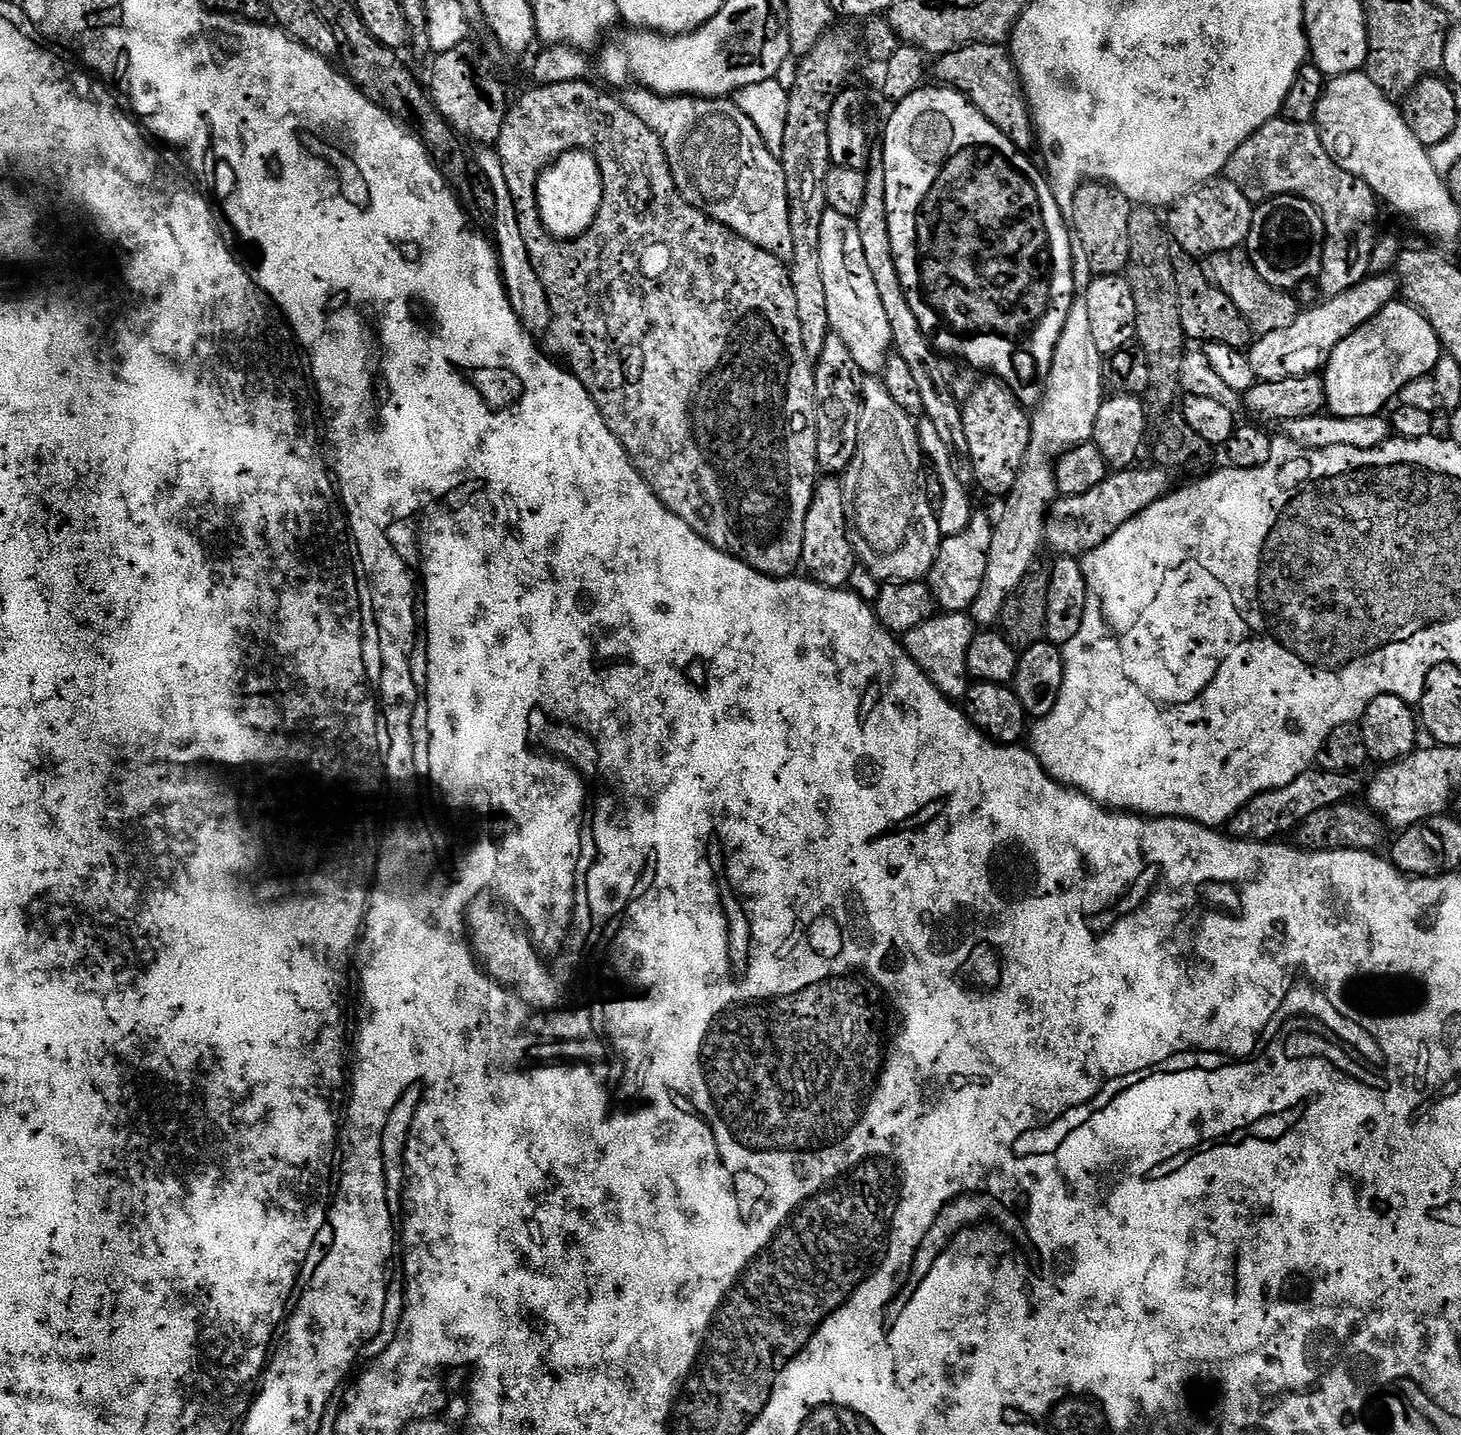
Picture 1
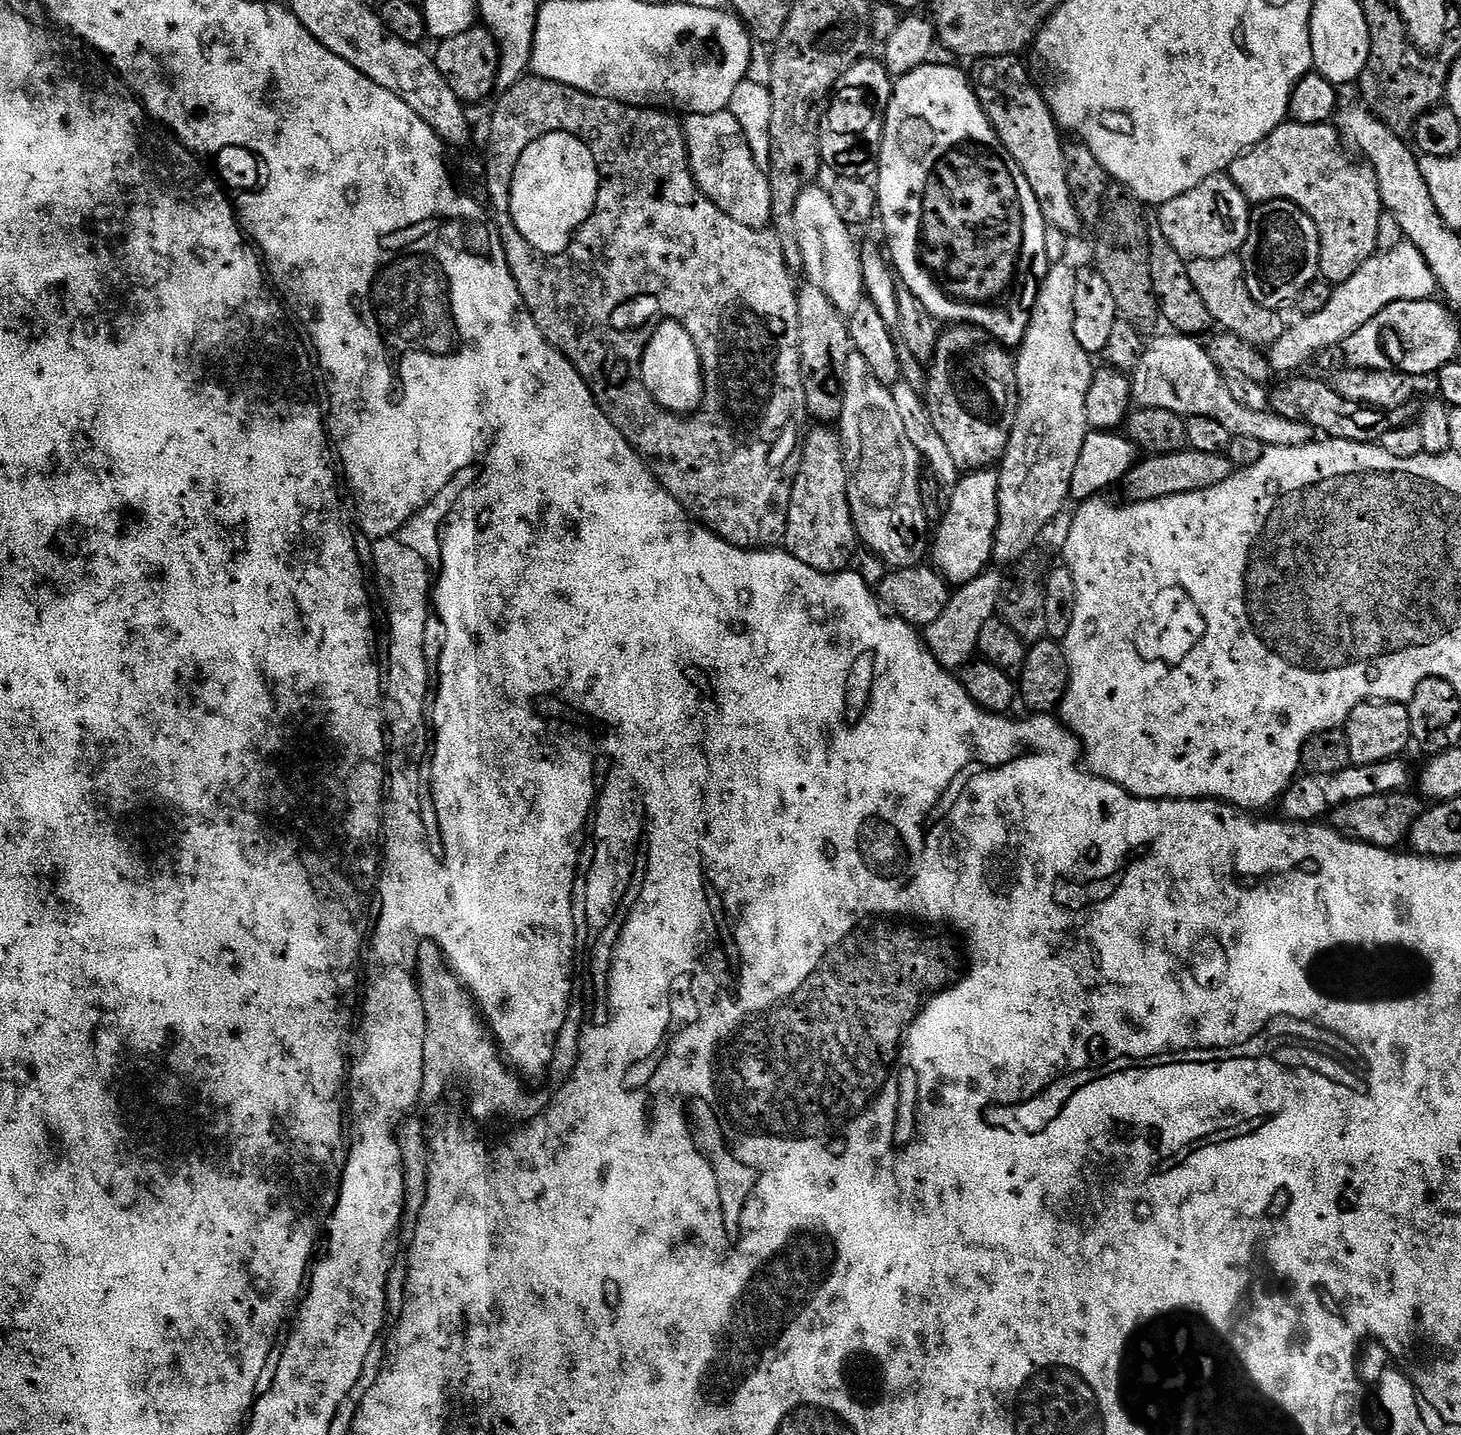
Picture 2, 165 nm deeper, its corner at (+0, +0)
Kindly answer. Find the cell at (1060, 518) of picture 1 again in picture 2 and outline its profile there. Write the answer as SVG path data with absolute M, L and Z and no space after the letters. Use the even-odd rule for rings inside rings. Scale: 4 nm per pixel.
M1193 450L1171 452L1165 456L1148 456L1141 459L1125 474L1122 489L1133 504L1142 504L1170 498L1174 494L1190 494L1194 490L1206 490L1210 486L1218 486L1218 482L1226 482L1234 469L1227 455L1216 453L1200 453Z

